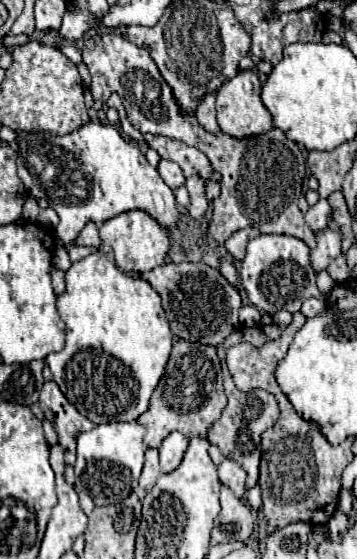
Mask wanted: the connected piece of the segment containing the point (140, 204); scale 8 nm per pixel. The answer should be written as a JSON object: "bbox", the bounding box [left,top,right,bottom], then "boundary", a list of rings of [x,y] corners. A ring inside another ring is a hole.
{"bbox":[17,123,179,263],"boundary":[[[85,123],[67,135],[19,133],[17,171],[27,193],[35,199],[45,195],[49,205],[59,215],[55,233],[65,243],[72,263],[98,251],[75,245],[77,233],[89,221],[101,225],[115,215],[141,209],[169,231],[173,231],[179,223],[173,189],[167,187],[157,169],[147,163],[139,147],[125,141],[113,125]]]}

